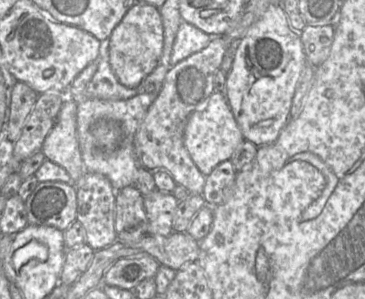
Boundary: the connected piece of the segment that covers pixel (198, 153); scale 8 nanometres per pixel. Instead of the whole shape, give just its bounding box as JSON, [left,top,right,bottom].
[184,92,244,176]

